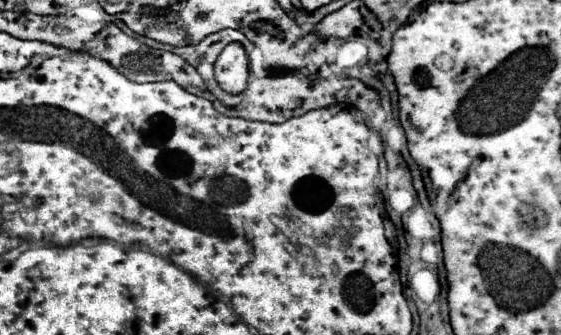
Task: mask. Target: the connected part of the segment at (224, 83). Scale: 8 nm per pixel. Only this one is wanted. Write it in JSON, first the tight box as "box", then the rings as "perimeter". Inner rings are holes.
{"box":[215,42,249,94],"perimeter":[[[231,42],[229,46],[225,46],[215,62],[215,76],[219,86],[231,94],[239,94],[245,90],[249,78],[249,58],[239,42]]]}

